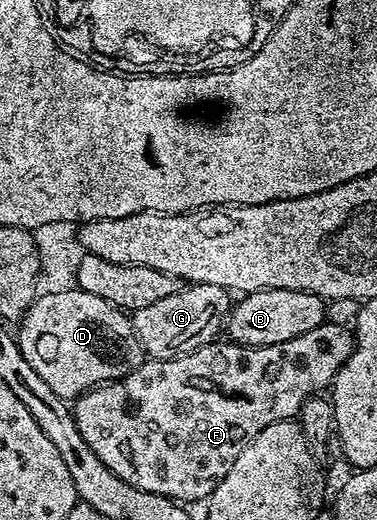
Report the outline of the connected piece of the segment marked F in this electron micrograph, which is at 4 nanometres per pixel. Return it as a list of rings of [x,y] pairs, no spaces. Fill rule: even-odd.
[[[325,322],[325,324],[315,327],[315,331],[307,331],[307,335],[287,339],[287,343],[278,345],[235,345],[228,339],[215,339],[210,345],[199,347],[194,353],[185,353],[182,357],[172,357],[166,361],[145,359],[142,360],[139,368],[128,373],[127,376],[119,378],[118,381],[110,381],[108,385],[97,385],[76,398],[71,405],[75,427],[79,427],[79,435],[83,435],[83,439],[87,439],[87,447],[91,447],[91,451],[95,451],[95,455],[99,455],[101,462],[114,475],[131,483],[131,487],[139,487],[148,493],[171,497],[178,503],[204,502],[215,491],[217,482],[224,479],[227,471],[231,471],[231,463],[235,463],[235,459],[239,459],[243,447],[247,447],[247,443],[251,443],[251,439],[255,439],[255,435],[259,435],[259,431],[271,427],[271,423],[296,418],[306,398],[320,394],[332,386],[333,376],[341,370],[343,363],[349,358],[354,340],[354,334],[346,326]]]

